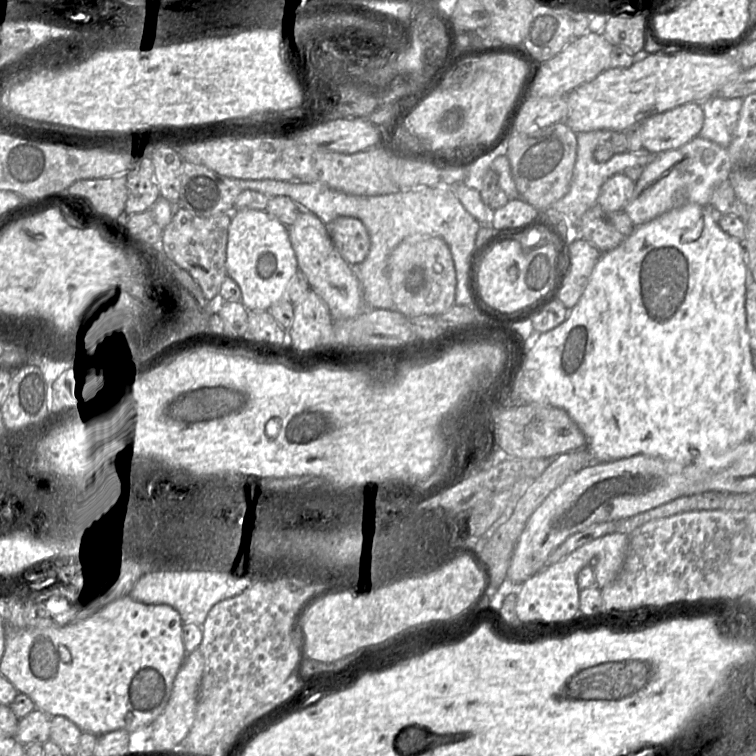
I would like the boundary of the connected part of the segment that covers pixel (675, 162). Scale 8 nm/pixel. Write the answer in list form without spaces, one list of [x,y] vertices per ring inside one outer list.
[[[697,136],[677,149],[657,154],[652,162],[643,167],[640,178],[635,182],[633,196],[623,211],[635,226],[641,226],[651,220],[688,204],[709,206],[714,188],[728,179],[733,170],[733,164],[728,149],[708,139]]]

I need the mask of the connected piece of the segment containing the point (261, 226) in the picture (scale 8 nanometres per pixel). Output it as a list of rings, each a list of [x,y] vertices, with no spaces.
[[[236,210],[231,213],[226,247],[226,270],[240,288],[241,302],[248,311],[267,311],[286,297],[298,263],[288,228],[265,210]]]

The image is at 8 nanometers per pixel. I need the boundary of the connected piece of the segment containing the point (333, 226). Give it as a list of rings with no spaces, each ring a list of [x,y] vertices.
[[[337,217],[328,224],[328,232],[337,251],[349,265],[357,266],[367,257],[370,237],[359,219]]]

